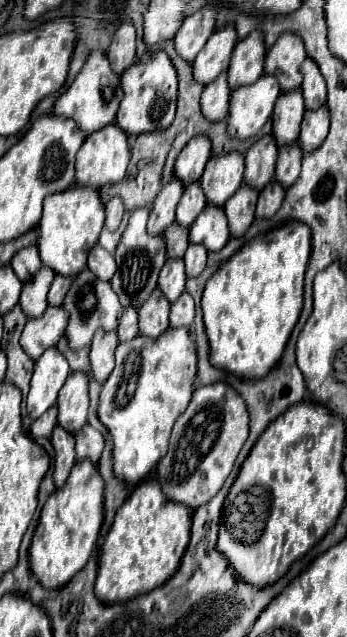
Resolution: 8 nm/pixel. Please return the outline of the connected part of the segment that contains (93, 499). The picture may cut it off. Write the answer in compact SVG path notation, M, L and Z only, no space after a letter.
M81 460L73 466L67 484L53 492L45 502L29 548L31 572L43 588L61 588L85 568L99 538L103 522L103 496L105 482L101 480L97 466L89 460Z

